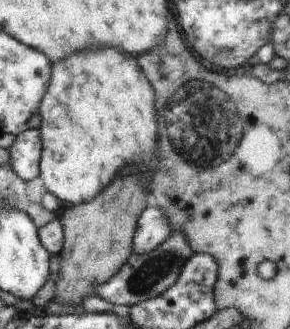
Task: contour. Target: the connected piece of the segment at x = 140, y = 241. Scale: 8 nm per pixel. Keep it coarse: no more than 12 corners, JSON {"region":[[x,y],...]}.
{"region":[[158,206],[145,207],[133,239],[136,255],[154,251],[171,234]]}

